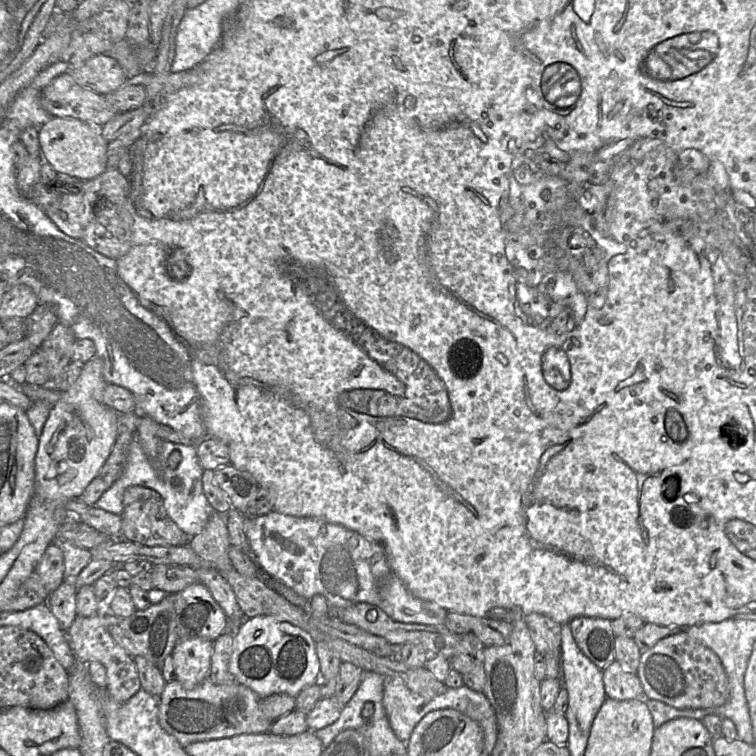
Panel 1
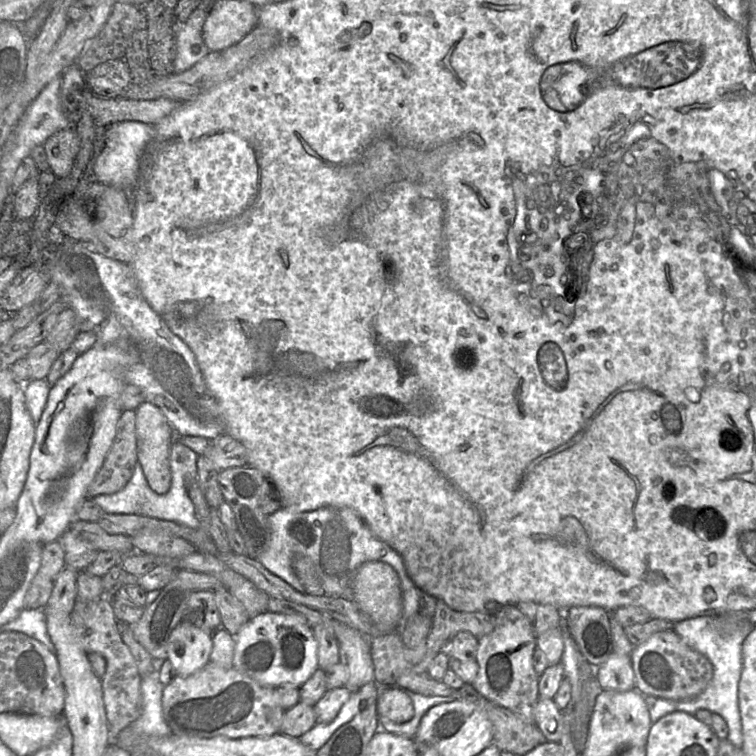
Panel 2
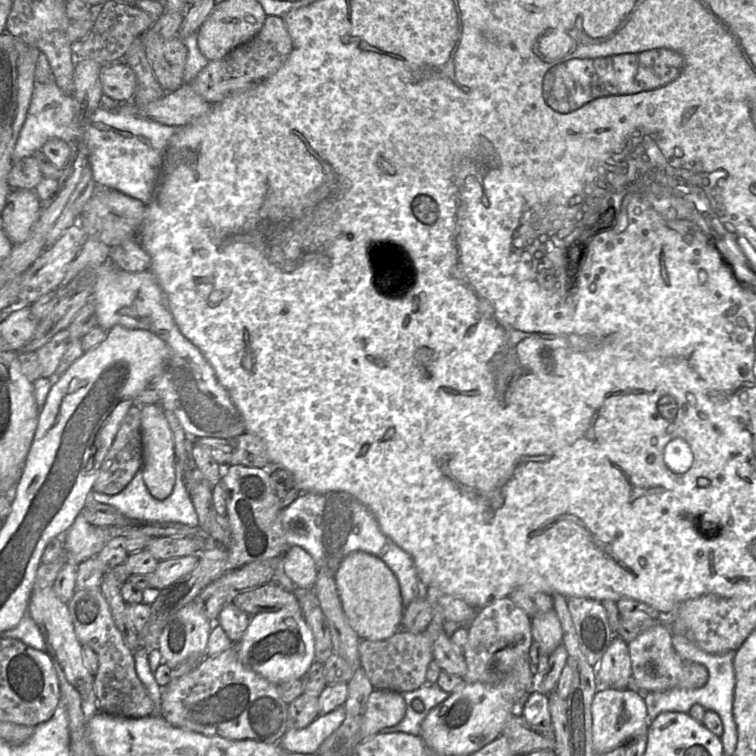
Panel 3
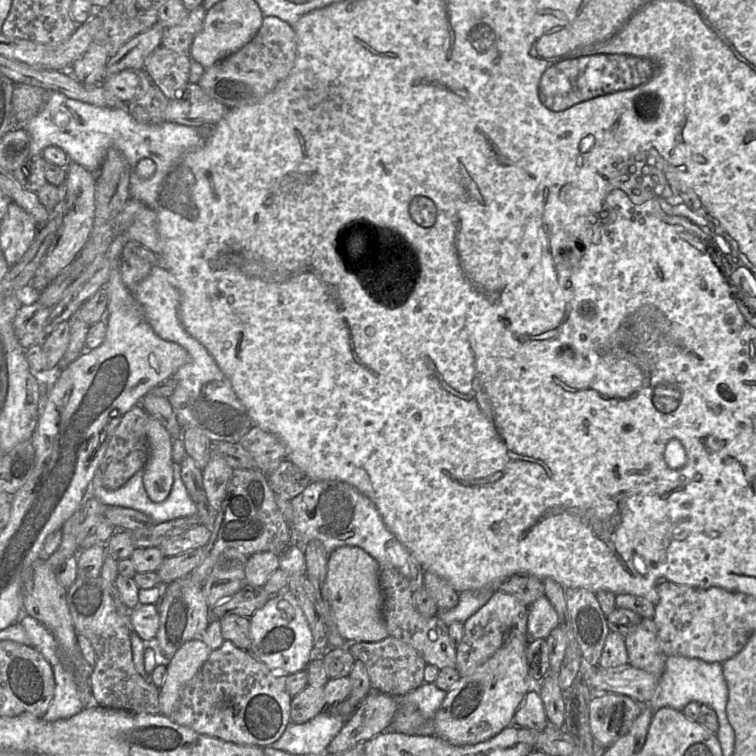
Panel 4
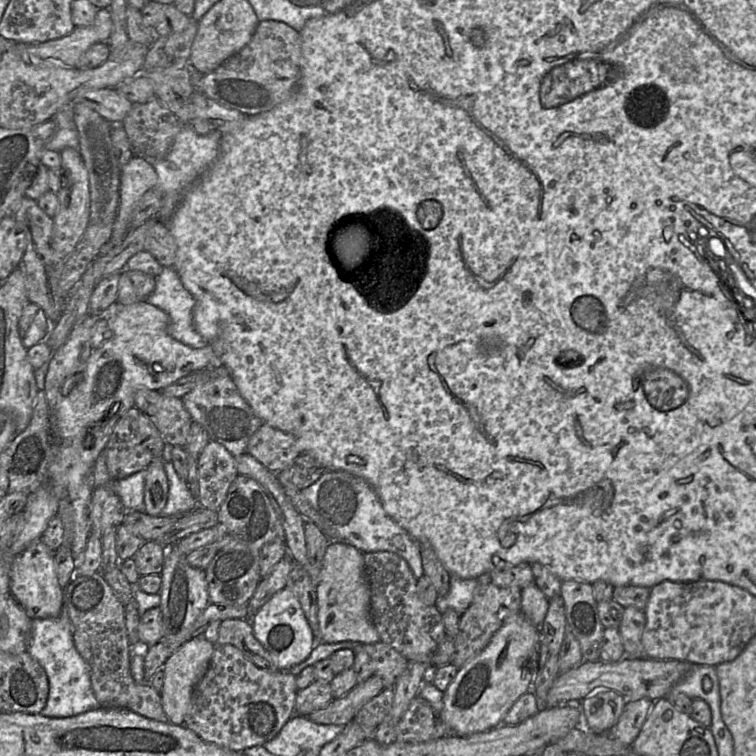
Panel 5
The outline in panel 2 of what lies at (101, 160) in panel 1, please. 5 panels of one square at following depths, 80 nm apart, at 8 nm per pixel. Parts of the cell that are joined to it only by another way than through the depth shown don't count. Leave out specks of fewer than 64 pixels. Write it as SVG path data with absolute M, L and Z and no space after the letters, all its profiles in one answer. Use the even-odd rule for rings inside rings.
M73 126L58 131L43 144L50 170L57 178L71 173L75 157L79 151L79 138Z

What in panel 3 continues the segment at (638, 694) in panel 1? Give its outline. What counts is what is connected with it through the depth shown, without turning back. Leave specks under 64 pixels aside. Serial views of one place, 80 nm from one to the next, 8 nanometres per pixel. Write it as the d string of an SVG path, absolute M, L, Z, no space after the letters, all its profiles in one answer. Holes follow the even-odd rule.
M614 636L607 651L596 668L600 686L626 689L632 677L628 646L619 636Z

